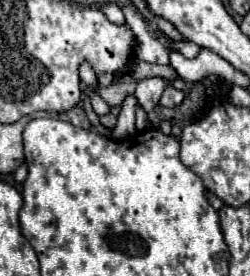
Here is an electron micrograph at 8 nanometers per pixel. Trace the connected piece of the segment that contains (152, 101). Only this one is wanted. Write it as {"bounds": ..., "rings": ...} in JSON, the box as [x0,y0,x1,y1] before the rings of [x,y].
{"bounds":[134,77,168,111],"rings":[[[156,77],[138,81],[138,87],[136,87],[134,95],[146,111],[152,111],[158,105],[158,99],[160,99],[166,83],[168,83],[166,79],[156,79]]]}

